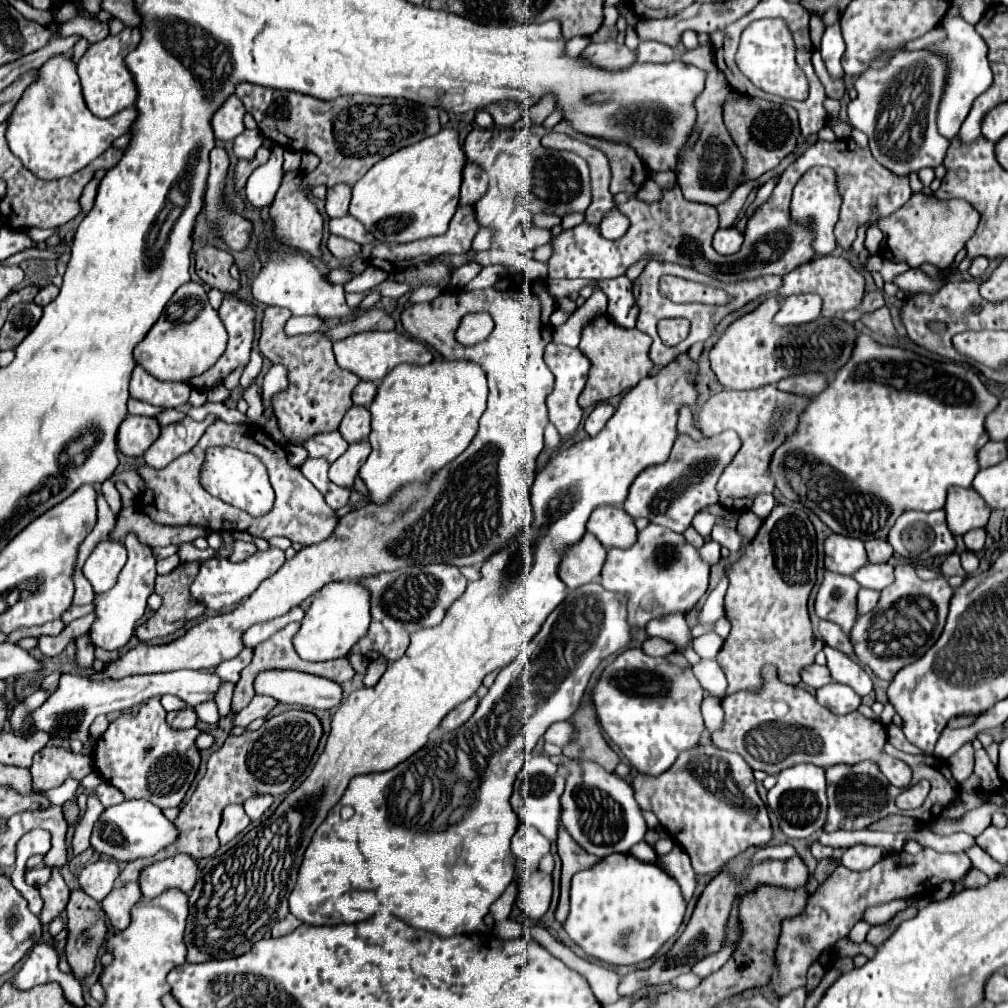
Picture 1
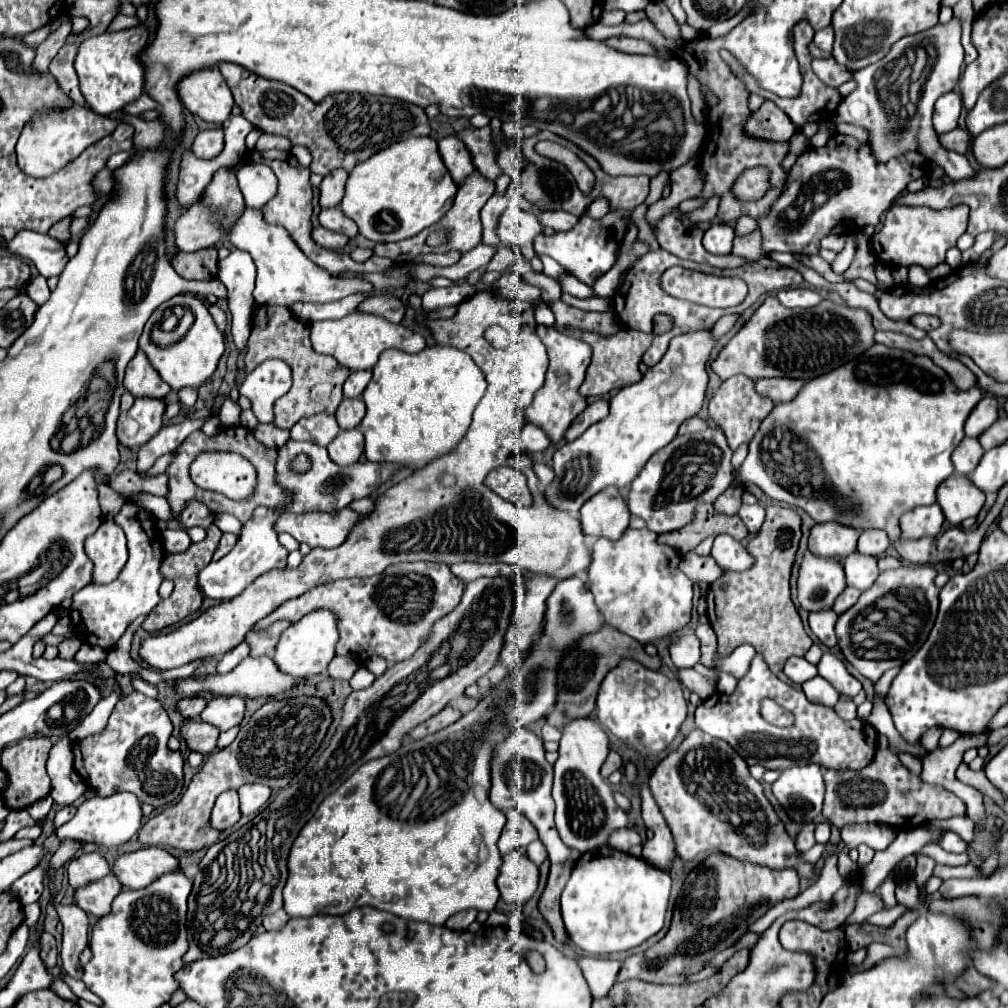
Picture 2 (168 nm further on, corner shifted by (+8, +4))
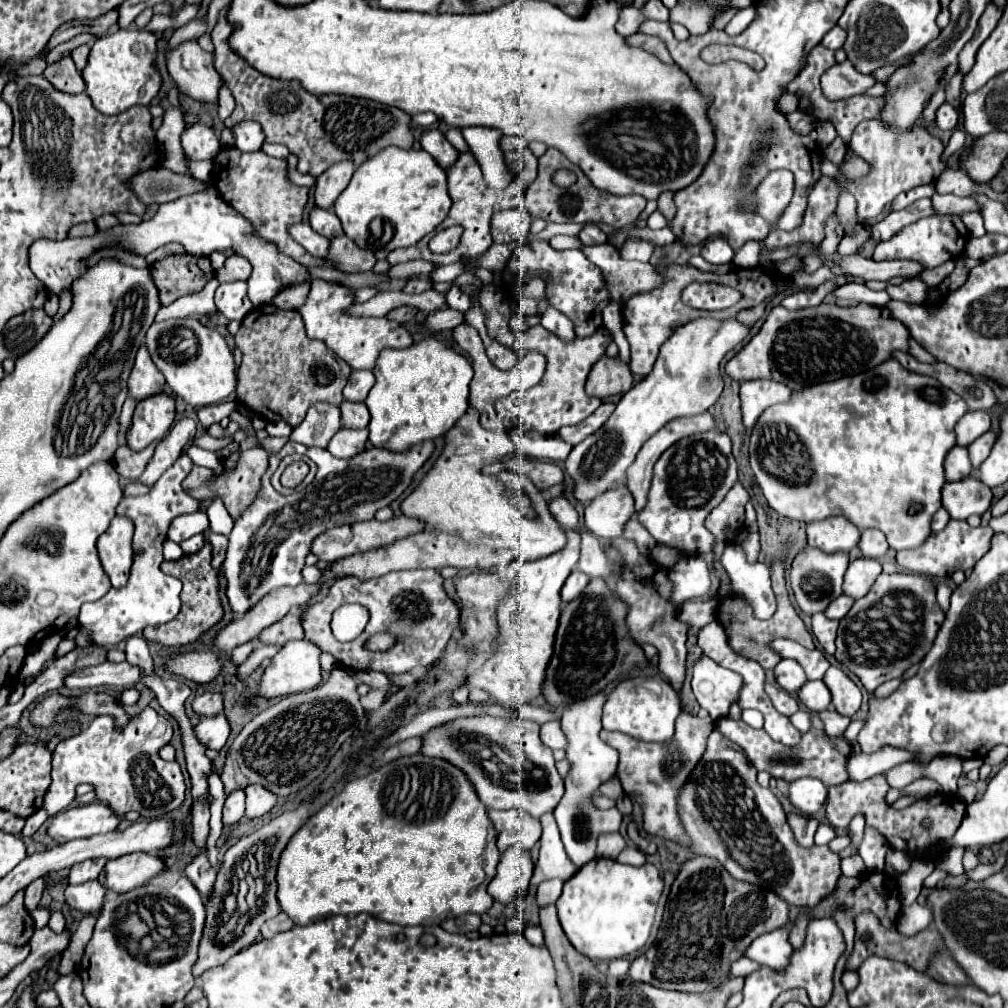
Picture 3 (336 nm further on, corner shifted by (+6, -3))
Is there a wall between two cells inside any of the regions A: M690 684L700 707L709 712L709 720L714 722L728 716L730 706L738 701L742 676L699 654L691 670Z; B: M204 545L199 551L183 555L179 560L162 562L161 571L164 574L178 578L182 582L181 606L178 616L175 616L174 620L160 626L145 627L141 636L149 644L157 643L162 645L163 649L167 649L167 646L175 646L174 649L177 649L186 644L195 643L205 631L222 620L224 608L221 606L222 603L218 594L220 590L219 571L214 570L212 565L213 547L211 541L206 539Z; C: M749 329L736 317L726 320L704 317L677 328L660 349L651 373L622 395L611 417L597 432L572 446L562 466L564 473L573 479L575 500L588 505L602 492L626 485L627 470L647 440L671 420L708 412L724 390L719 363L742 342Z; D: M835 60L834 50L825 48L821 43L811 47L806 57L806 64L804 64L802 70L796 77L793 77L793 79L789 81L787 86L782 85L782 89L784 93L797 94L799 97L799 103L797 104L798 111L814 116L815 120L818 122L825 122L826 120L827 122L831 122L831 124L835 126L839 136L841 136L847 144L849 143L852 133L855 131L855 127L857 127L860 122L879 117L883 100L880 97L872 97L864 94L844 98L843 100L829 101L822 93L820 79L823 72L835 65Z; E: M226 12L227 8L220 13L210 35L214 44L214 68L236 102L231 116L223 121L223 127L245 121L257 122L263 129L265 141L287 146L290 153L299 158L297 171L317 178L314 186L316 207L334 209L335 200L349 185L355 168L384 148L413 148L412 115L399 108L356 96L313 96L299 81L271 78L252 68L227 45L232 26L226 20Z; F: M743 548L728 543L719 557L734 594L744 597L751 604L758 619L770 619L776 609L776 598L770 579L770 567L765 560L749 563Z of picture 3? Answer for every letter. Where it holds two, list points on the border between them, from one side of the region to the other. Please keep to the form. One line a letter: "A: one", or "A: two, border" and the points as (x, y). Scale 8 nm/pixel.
A: one
B: one
C: one
D: one
E: two, border (356, 166), (349, 160), (344, 160), (332, 164), (317, 178)
F: one

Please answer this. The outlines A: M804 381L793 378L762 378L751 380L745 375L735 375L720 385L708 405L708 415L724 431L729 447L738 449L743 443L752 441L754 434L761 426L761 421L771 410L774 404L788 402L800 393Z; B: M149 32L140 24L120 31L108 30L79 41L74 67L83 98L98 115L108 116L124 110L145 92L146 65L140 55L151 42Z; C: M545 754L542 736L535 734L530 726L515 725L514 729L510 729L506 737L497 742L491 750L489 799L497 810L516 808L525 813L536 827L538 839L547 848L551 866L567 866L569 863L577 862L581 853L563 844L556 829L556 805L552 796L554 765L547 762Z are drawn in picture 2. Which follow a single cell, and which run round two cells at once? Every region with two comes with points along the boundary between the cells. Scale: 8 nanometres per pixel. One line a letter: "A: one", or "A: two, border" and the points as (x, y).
A: two, border (754, 380), (753, 387), (762, 396), (768, 397), (774, 403)
B: one
C: one

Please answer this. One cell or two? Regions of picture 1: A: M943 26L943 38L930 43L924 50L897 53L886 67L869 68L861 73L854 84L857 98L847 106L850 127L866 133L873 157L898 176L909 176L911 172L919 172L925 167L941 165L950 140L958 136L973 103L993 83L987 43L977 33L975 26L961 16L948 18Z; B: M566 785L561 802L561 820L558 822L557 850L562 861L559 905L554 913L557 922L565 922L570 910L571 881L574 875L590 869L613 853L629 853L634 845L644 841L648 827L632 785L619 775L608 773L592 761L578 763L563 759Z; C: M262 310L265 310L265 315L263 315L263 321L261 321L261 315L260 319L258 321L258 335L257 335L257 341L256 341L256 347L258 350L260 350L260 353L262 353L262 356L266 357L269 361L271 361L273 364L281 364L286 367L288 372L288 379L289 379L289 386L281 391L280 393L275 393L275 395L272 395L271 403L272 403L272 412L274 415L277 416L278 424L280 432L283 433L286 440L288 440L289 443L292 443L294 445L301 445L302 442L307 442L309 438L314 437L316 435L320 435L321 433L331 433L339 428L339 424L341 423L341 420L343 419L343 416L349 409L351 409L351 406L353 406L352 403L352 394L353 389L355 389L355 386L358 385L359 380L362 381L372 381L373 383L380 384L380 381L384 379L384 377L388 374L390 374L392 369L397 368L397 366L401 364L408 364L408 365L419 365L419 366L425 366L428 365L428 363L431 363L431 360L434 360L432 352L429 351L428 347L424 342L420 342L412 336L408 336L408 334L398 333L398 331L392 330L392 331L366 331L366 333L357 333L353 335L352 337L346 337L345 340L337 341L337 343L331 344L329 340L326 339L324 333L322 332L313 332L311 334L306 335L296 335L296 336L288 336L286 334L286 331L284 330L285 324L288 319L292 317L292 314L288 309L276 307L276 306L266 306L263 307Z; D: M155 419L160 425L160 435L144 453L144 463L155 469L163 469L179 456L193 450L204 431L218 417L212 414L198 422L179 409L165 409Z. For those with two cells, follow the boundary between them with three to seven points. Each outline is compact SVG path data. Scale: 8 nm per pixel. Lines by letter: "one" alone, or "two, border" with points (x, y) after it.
A: two, border (924, 49), (931, 51), (945, 65), (935, 121), (937, 131), (949, 140)
B: two, border (561, 819), (562, 825), (570, 835), (586, 851), (600, 858)
C: two, border (332, 344), (331, 347), (336, 362), (342, 368), (353, 372), (360, 379)
D: two, border (186, 416), (177, 422), (171, 422), (160, 428)

